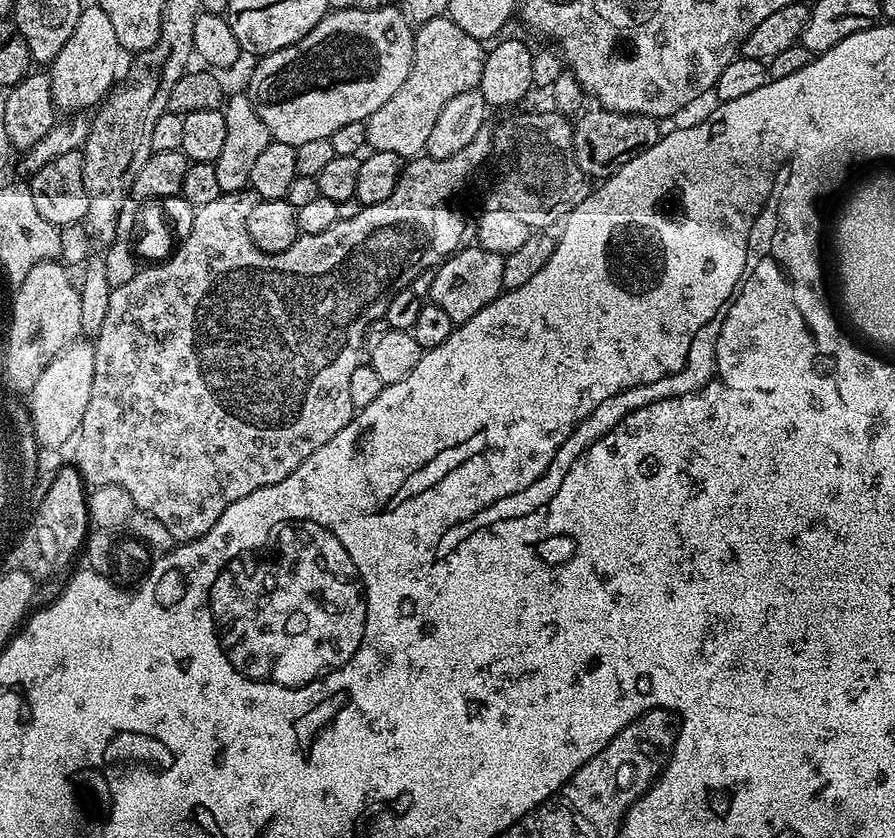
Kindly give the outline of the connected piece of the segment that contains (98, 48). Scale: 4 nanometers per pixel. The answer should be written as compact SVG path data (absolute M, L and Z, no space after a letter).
M85 3L80 9L74 34L70 34L66 46L58 50L58 58L52 60L48 72L50 90L57 109L67 114L83 113L83 108L95 109L117 83L116 67L120 64L120 56L122 49L114 34L114 22L110 22L106 10L102 10L99 3Z

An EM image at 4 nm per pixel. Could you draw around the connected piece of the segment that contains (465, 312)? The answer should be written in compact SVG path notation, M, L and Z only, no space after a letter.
M479 246L461 247L460 251L448 257L439 268L431 273L432 285L428 288L427 299L450 314L453 325L465 324L478 310L494 302L504 288L502 266L504 256L492 253Z

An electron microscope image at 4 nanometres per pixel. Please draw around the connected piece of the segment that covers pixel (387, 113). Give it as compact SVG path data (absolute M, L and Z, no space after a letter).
M447 15L427 20L415 29L415 33L414 58L406 82L398 86L398 94L394 94L394 98L390 98L386 106L374 110L374 114L366 121L367 147L375 151L390 151L401 158L416 158L425 151L430 130L433 129L442 108L459 92L468 92L479 85L486 55L485 45L466 34L466 30L462 30L462 26L458 26Z

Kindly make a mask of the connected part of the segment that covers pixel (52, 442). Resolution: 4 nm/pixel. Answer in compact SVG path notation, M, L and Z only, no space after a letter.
M77 339L46 370L38 382L30 389L32 401L26 408L31 415L32 433L41 449L60 448L69 443L82 422L82 414L86 414L86 406L90 402L90 386L94 386L94 354L95 347L87 339Z

